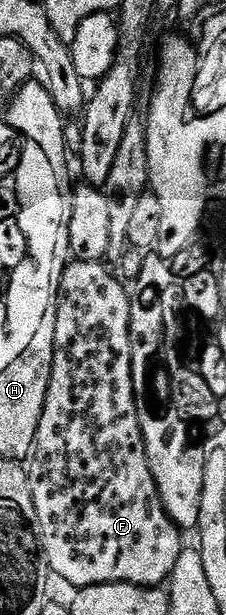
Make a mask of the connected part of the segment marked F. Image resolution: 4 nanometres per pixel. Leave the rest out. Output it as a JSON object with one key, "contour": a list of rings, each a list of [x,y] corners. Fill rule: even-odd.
{"contour":[[[79,262],[70,270],[66,276],[62,276],[58,279],[58,297],[56,300],[56,327],[54,328],[54,344],[53,348],[53,370],[50,376],[49,391],[46,392],[46,400],[44,401],[44,407],[42,408],[42,416],[40,417],[40,423],[38,424],[38,432],[36,433],[36,445],[34,447],[35,457],[40,457],[40,482],[38,480],[32,482],[32,499],[34,500],[34,512],[36,513],[35,525],[38,527],[38,537],[40,540],[40,549],[42,551],[43,561],[48,562],[48,566],[61,578],[64,582],[69,582],[72,588],[83,588],[86,586],[104,586],[107,582],[129,582],[131,586],[147,586],[149,588],[159,587],[161,584],[167,583],[171,579],[174,572],[174,564],[178,564],[178,556],[182,549],[182,543],[180,543],[180,537],[182,537],[182,531],[179,526],[170,520],[170,516],[166,512],[166,508],[162,504],[160,499],[160,493],[158,492],[158,484],[154,480],[152,475],[152,469],[150,468],[150,460],[147,458],[147,446],[144,443],[142,428],[139,426],[138,407],[136,406],[135,398],[135,384],[134,376],[132,375],[132,346],[131,346],[131,306],[132,299],[130,297],[130,290],[127,286],[124,287],[110,271],[109,267],[104,262]]]}

